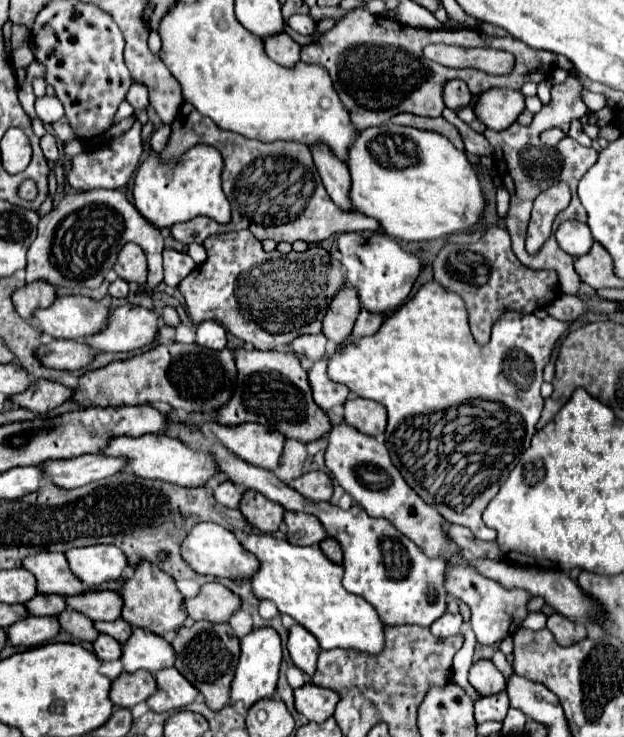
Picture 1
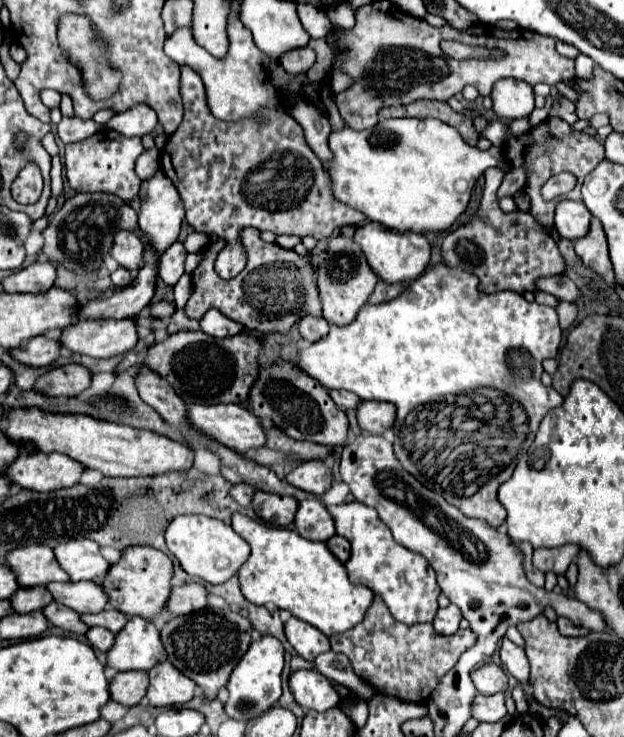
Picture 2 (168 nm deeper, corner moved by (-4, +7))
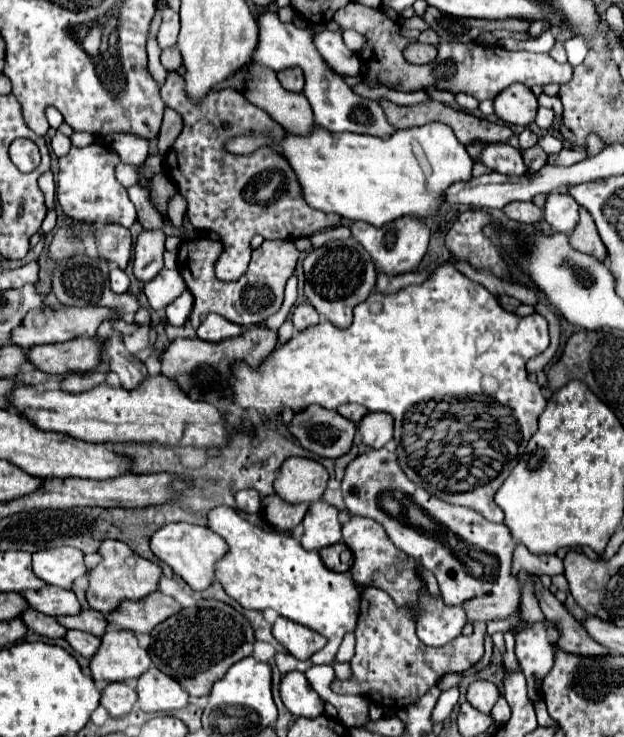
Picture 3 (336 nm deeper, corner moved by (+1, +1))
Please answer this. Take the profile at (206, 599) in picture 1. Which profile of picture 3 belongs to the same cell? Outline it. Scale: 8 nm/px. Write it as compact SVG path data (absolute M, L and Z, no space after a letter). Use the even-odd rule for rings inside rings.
M153 591L151 595L139 601L131 599L125 599L125 603L121 601L119 607L107 615L107 623L111 627L127 629L139 635L149 633L157 623L165 621L169 615L173 615L173 611L179 609L181 605L175 603L173 597L167 597L161 591Z

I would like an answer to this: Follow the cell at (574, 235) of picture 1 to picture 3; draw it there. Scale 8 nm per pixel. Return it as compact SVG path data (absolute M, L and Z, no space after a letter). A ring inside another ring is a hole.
M555 191L555 193L547 195L543 213L545 213L545 221L549 223L549 227L553 231L569 235L569 233L573 233L573 227L577 225L579 205L571 199L571 195Z

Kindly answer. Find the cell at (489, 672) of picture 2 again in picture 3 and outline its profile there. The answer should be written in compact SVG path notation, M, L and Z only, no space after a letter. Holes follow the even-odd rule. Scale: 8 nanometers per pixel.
M475 681L467 689L467 701L481 713L489 715L491 707L499 699L499 689L489 681Z

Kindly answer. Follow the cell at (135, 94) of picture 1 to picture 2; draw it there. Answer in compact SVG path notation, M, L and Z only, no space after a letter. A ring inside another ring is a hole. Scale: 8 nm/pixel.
M138 103L134 107L130 107L128 111L122 111L118 115L114 115L110 121L108 121L108 127L126 135L126 137L132 137L132 135L146 135L154 129L156 125L156 113L152 107L148 107L146 103Z

